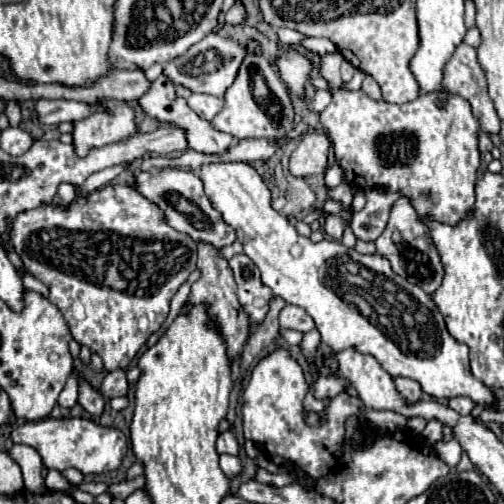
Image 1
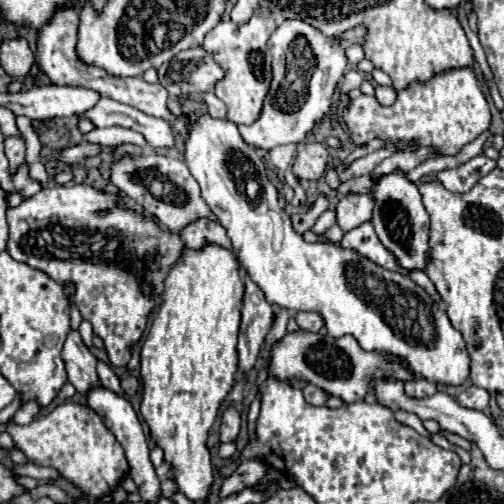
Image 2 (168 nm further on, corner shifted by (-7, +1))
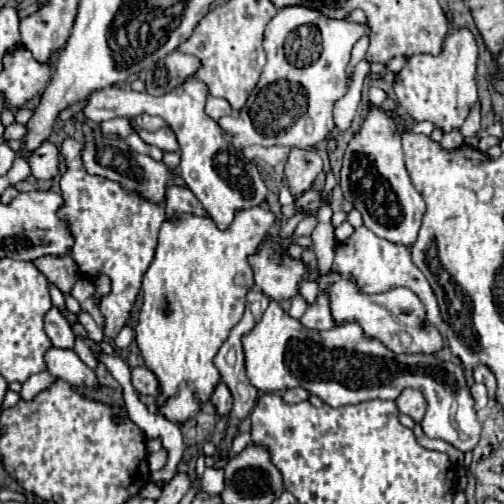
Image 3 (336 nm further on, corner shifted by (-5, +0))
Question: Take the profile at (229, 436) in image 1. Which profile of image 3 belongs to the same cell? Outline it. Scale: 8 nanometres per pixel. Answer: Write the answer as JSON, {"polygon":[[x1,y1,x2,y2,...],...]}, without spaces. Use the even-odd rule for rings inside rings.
{"polygon":[[218,382,212,396,210,396,210,402,216,406,216,412,220,416,226,416,230,412,230,406,232,406,232,394,228,390,228,386,224,382]]}

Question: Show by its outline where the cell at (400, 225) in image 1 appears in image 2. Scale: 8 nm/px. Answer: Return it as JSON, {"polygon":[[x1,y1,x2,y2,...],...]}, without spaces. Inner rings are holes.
{"polygon":[[392,173,374,181,372,195,376,197,376,207,372,215,372,225,382,241,382,245,394,253,398,265,406,271,424,271,430,259,430,221,422,205,418,187,406,179,404,173]]}

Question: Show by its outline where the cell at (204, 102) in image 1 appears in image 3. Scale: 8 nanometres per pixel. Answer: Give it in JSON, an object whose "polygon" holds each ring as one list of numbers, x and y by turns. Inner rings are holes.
{"polygon":[[208,96,208,102,206,102,206,114,212,118,212,120,218,120,222,116,228,116,232,112,228,100,224,98,214,98,214,96]]}

